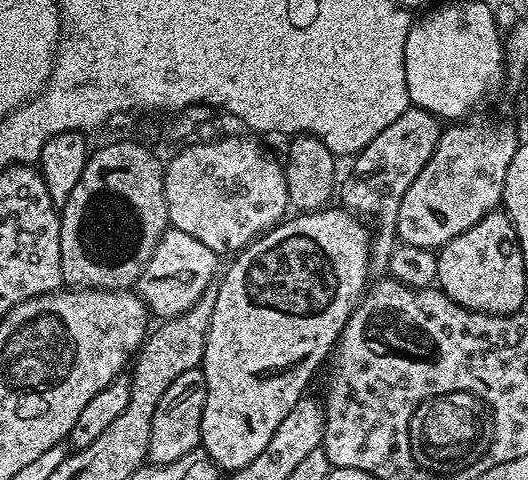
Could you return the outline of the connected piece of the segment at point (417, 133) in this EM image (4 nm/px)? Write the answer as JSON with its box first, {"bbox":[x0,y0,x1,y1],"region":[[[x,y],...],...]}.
{"bbox":[340,105,443,272],"region":[[[411,105],[400,113],[400,117],[396,117],[396,121],[392,121],[392,125],[388,125],[388,129],[376,133],[363,151],[353,156],[351,175],[347,177],[346,184],[340,187],[341,206],[363,220],[371,219],[374,222],[370,262],[375,272],[387,270],[396,246],[400,201],[404,201],[404,193],[408,193],[408,185],[416,181],[420,169],[428,165],[428,157],[432,157],[443,130],[443,124],[437,117]]]}

